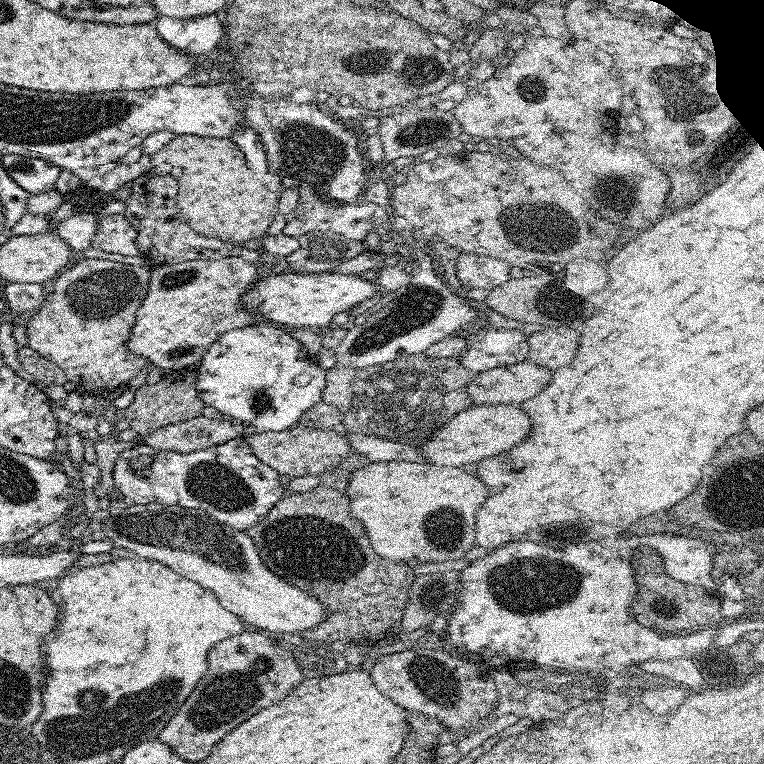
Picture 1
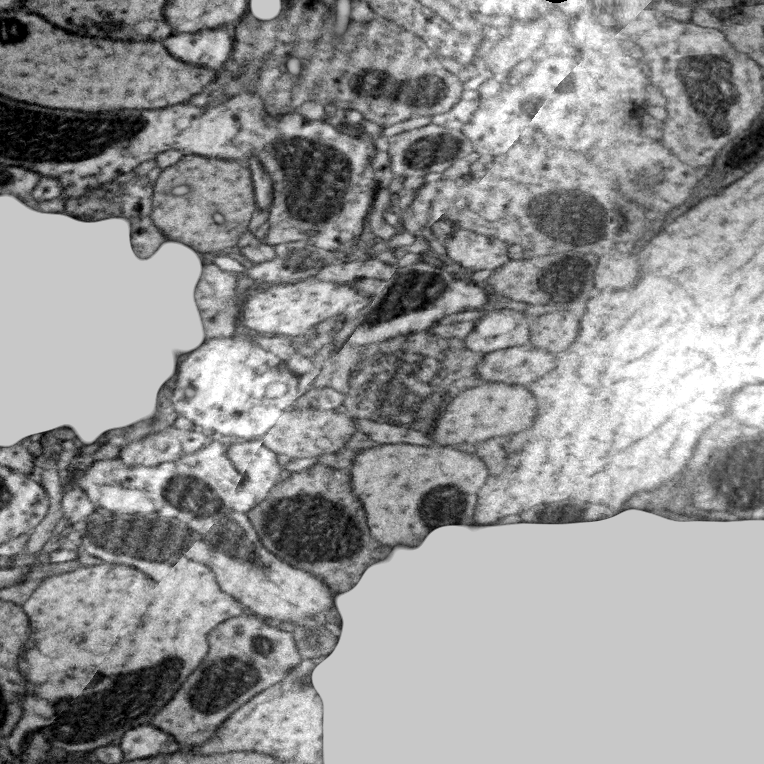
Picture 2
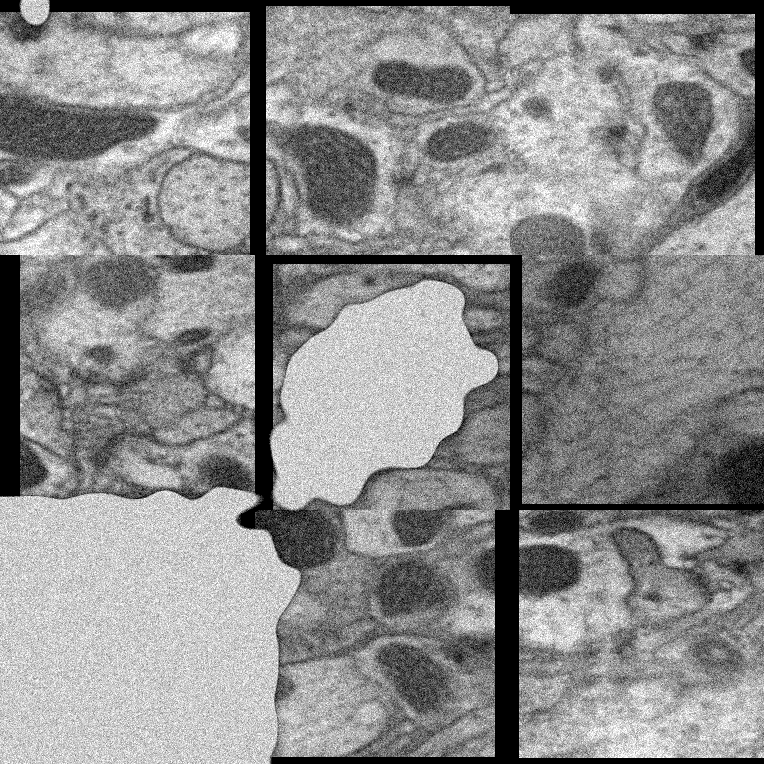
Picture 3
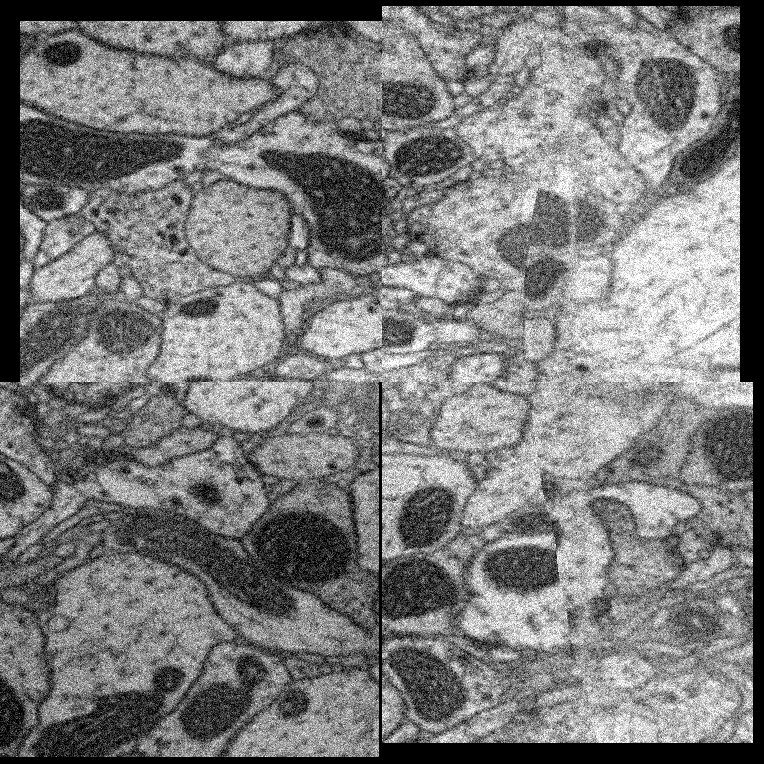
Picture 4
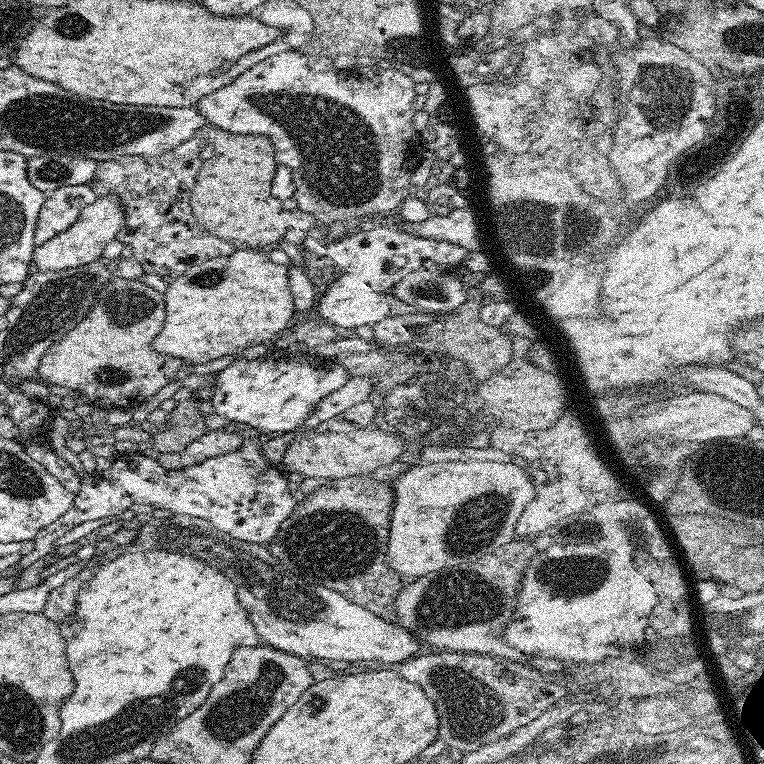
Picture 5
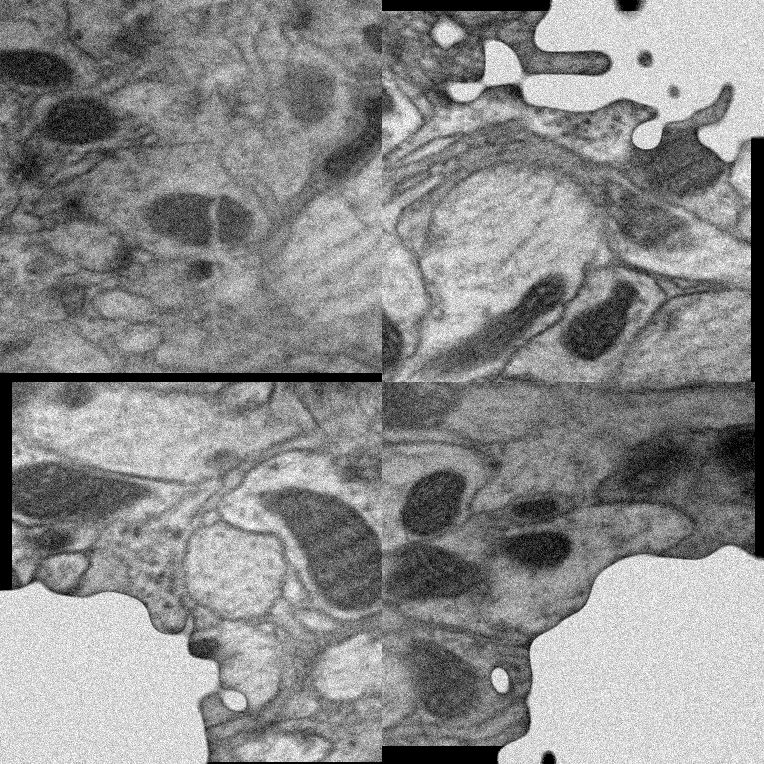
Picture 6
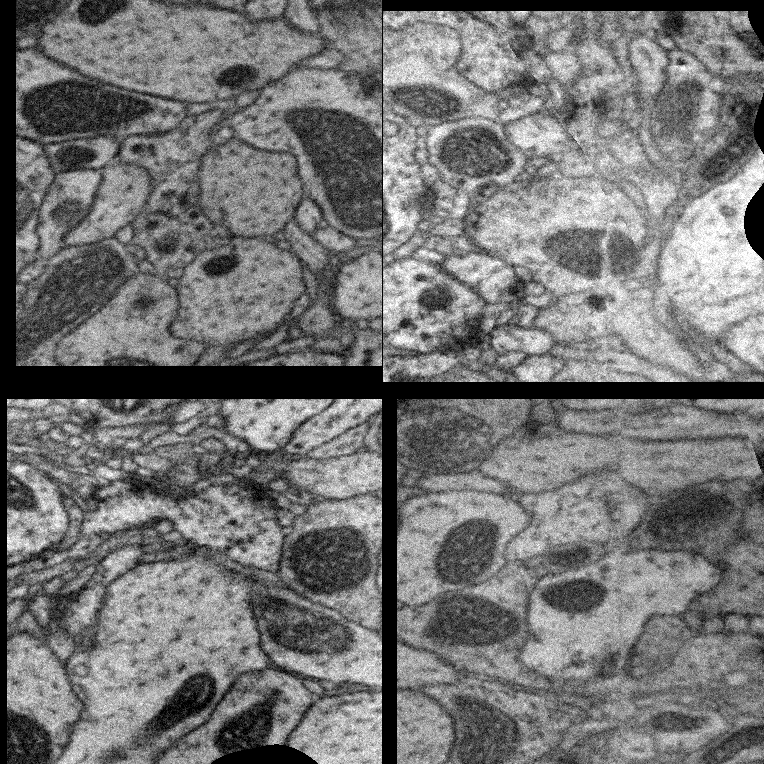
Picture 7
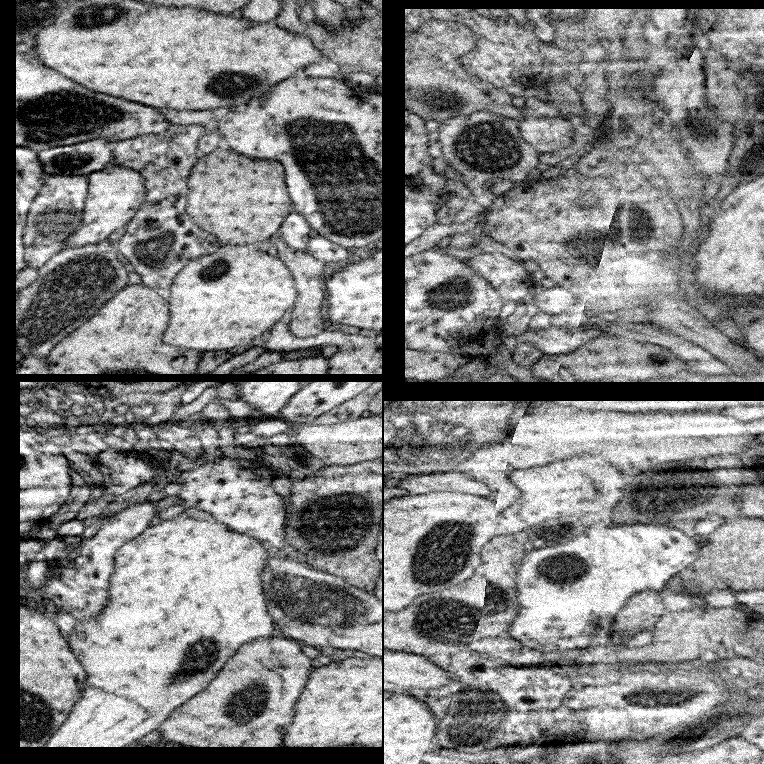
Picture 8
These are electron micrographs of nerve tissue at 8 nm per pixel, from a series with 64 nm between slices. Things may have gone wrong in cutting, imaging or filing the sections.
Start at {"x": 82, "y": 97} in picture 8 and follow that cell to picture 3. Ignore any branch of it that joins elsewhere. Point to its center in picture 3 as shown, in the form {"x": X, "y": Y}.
{"x": 347, "y": 164}

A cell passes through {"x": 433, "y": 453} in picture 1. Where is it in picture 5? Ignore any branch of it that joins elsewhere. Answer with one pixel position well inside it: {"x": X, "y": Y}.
{"x": 529, "y": 398}

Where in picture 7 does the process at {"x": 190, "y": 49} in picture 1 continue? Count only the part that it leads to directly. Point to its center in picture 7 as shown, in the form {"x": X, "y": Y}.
{"x": 267, "y": 6}

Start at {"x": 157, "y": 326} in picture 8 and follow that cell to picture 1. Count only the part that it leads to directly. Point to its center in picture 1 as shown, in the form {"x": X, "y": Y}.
{"x": 77, "y": 329}

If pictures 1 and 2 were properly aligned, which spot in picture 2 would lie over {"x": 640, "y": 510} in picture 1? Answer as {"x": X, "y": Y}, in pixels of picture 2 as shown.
{"x": 636, "y": 491}

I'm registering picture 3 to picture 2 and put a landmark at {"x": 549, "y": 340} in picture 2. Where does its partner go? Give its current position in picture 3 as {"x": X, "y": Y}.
{"x": 549, "y": 348}

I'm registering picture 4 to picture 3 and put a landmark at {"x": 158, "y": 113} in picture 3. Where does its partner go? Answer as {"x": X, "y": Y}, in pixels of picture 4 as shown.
{"x": 183, "y": 138}

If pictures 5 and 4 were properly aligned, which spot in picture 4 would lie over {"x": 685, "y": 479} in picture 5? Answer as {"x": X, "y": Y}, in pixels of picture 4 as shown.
{"x": 701, "y": 447}

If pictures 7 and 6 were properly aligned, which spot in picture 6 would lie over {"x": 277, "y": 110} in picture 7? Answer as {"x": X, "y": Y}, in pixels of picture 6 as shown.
{"x": 264, "y": 492}

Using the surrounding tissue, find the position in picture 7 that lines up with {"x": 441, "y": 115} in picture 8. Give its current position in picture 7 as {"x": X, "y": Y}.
{"x": 432, "y": 118}

